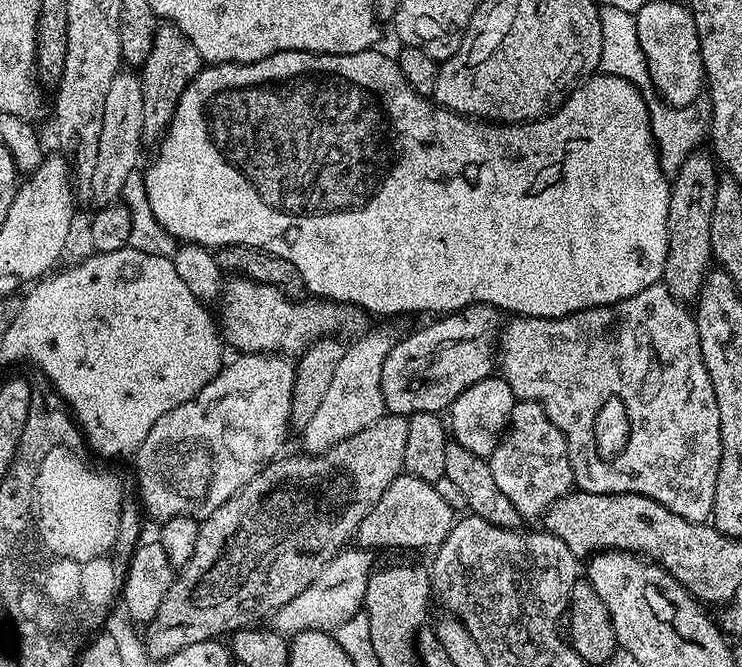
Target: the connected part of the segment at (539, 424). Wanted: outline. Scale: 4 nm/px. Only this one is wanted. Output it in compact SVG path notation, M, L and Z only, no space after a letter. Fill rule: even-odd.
M529 400L515 401L506 431L492 455L487 457L487 462L494 474L494 482L498 482L498 490L510 498L514 510L518 510L522 518L543 517L555 500L574 488L568 447L562 430L550 422L542 406Z

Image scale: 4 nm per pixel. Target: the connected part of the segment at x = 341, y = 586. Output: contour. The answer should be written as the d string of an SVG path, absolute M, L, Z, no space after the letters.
M345 550L339 552L302 590L302 594L290 598L284 606L276 609L270 617L271 627L289 638L297 636L299 632L326 632L335 633L346 618L352 618L354 614L364 607L364 595L368 585L368 577L373 571L374 564L368 561L369 553L364 550Z

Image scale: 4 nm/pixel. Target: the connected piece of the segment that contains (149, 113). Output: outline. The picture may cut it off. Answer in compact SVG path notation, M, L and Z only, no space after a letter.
M157 27L154 34L154 50L150 50L150 58L146 58L139 73L142 82L142 130L145 145L155 145L167 132L176 103L180 101L186 86L199 75L201 67L202 61L198 50L194 50L191 42L177 28Z

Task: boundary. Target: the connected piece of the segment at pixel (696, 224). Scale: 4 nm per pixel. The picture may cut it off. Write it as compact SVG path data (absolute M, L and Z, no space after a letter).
M697 150L690 153L686 162L682 162L670 184L668 257L664 263L662 282L668 293L685 306L700 299L700 291L713 263L710 214L714 214L717 179L717 161L707 151Z

